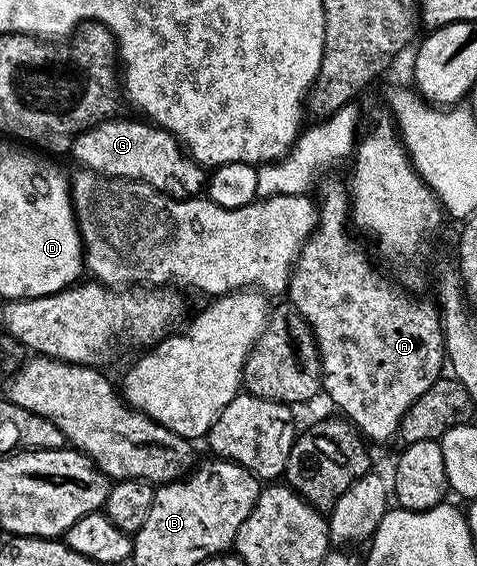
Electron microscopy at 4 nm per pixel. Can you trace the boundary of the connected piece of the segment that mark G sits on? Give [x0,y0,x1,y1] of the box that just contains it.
[70,118,207,198]

